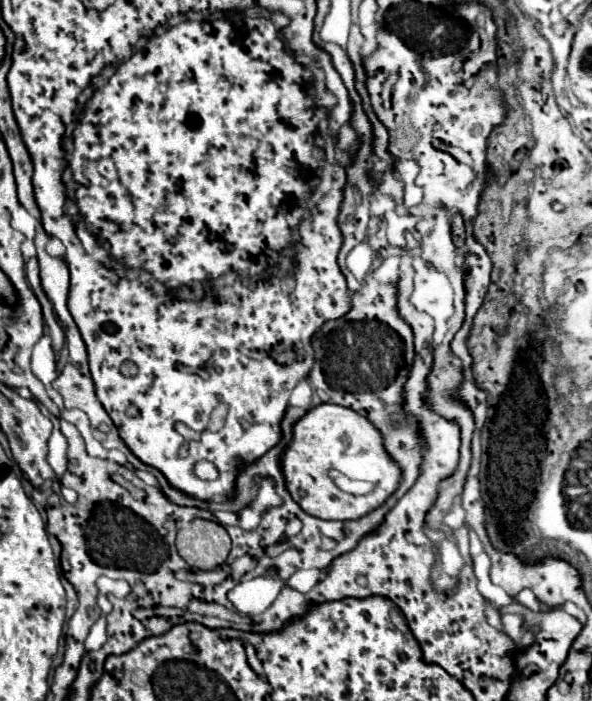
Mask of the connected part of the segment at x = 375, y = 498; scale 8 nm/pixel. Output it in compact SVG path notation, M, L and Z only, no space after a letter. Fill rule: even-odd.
M319 404L293 424L293 438L281 456L281 472L291 498L307 514L323 520L355 520L365 516L393 494L401 478L399 468L383 448L381 432L355 410L337 404ZM329 470L337 470L351 480L371 482L375 488L365 496L347 494L329 478Z

